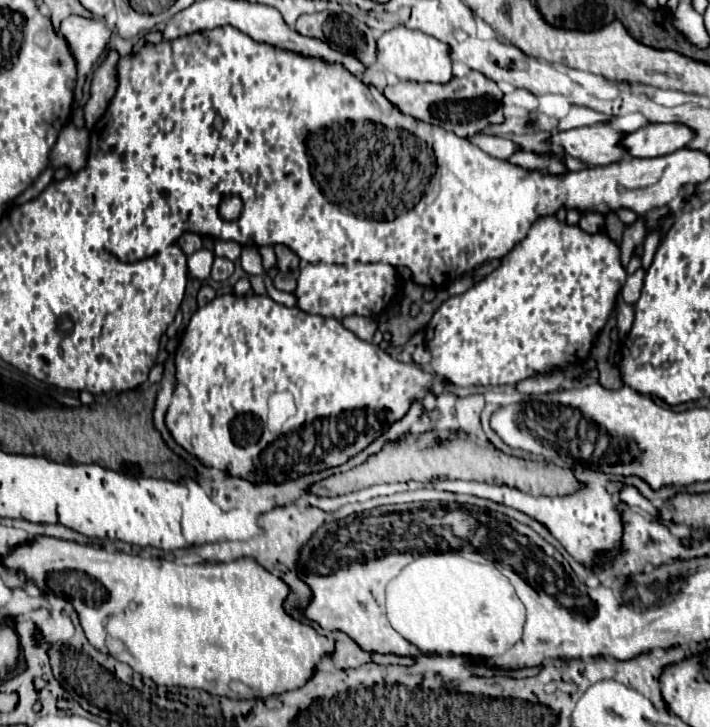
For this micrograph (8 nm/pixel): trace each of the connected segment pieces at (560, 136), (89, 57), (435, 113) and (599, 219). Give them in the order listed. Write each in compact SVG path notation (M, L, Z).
M597 123L591 127L557 131L547 139L547 143L563 147L567 155L585 165L609 165L611 161L627 157L627 153L619 149L619 137L623 137L621 131L605 123Z
M71 15L61 21L59 33L65 37L69 51L77 63L77 82L74 90L74 99L80 103L87 71L99 61L99 57L105 53L105 47L109 43L111 31L107 29L103 19L85 19L79 15Z
M479 71L469 73L469 87L463 85L463 79L453 79L447 85L435 83L397 83L383 89L385 97L403 113L439 125L447 131L453 131L459 137L473 137L481 133L489 125L497 125L505 121L503 115L503 91L497 87L495 81L487 79Z
M585 213L579 219L579 227L585 233L591 233L591 235L599 233L603 229L603 215L599 215L599 213Z

